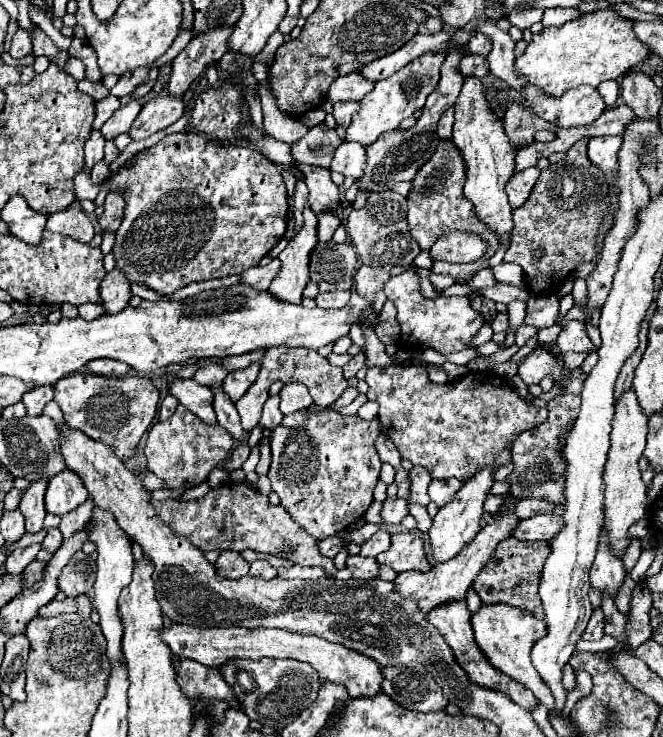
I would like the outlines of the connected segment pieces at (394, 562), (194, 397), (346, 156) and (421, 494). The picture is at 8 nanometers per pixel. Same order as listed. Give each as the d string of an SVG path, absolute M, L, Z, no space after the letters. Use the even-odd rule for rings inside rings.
M397 533L391 535L391 547L379 553L377 563L391 567L395 573L403 571L427 571L431 569L429 561L425 559L423 539L413 537L411 533Z
M173 379L167 385L167 391L185 405L191 413L201 417L207 423L215 423L213 411L213 391L205 385L199 385L195 379Z
M345 141L335 149L329 169L337 171L345 177L359 179L359 173L363 173L363 153L365 153L365 149L361 145Z
M413 467L409 477L411 477L411 501L427 507L429 501L431 501L429 495L427 495L427 487L433 481L431 473L427 469L423 469L423 467Z

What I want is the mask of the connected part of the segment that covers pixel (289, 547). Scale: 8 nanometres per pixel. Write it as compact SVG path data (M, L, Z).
M223 483L217 489L211 489L205 497L199 499L165 499L165 501L153 501L157 515L171 527L175 535L187 537L193 545L197 545L203 551L245 551L253 549L257 553L265 555L279 555L285 557L297 565L305 567L323 567L327 575L337 573L333 559L323 557L317 549L317 543L313 537L307 537L295 521L291 521L291 515L283 507L273 507L267 501L267 495L259 493L249 483Z

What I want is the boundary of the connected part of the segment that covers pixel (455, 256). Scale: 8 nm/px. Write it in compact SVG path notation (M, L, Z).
M449 233L441 237L433 249L433 259L443 259L449 263L469 263L477 261L485 253L485 241L473 233Z

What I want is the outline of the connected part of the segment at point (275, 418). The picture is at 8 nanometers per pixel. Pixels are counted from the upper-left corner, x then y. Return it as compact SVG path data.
M273 395L273 397L269 397L269 401L263 407L261 425L267 429L275 429L275 425L279 425L281 419L283 419L283 413L279 411L279 395Z

